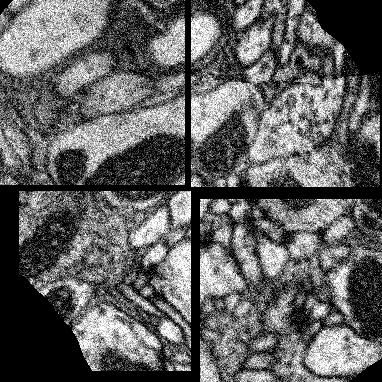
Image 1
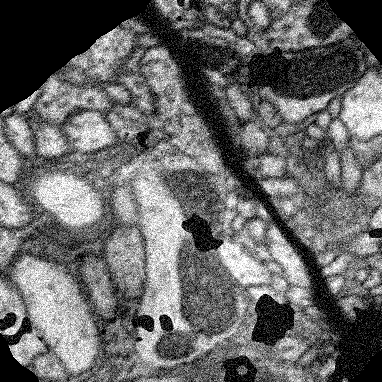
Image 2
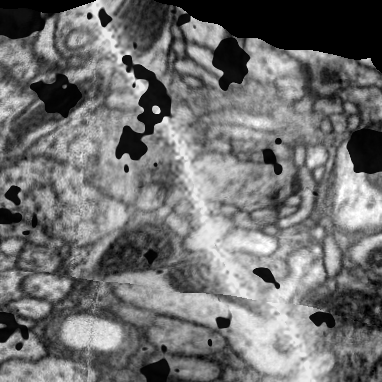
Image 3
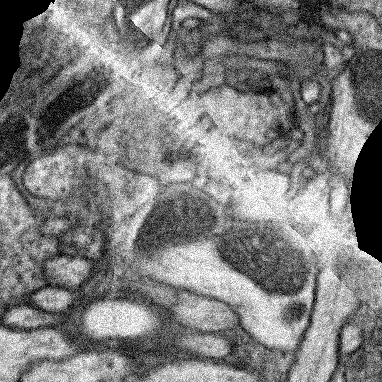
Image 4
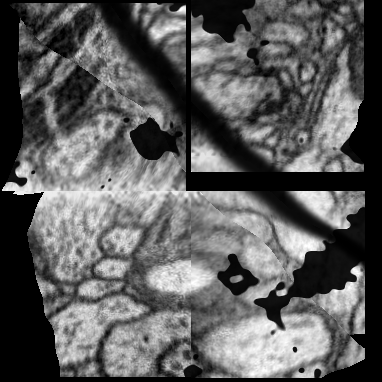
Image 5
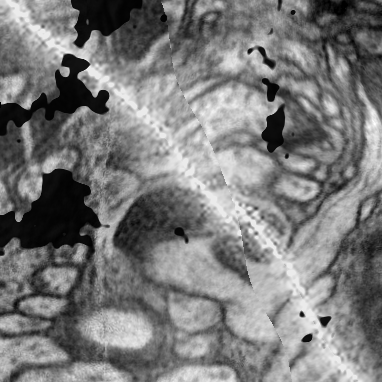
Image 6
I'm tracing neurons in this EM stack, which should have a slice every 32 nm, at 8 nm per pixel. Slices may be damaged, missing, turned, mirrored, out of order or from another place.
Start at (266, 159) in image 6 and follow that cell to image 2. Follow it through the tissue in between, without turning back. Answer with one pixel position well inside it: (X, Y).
(247, 272)

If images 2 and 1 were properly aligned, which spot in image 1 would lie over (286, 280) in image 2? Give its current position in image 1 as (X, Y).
(174, 244)

